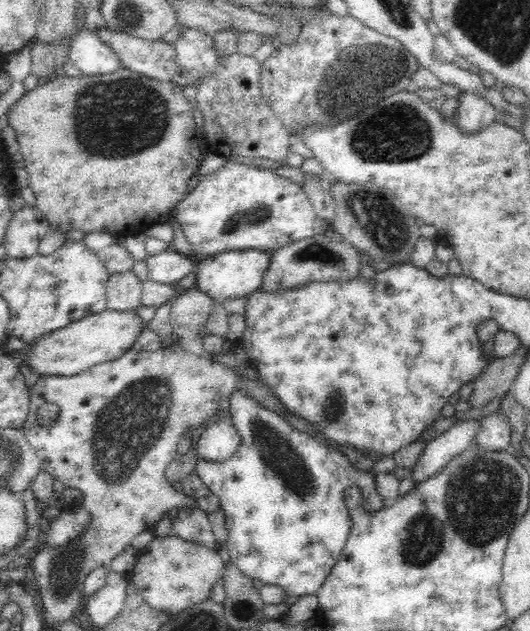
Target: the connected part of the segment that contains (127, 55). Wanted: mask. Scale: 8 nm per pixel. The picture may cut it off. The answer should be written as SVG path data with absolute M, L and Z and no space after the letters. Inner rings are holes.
M99 28L95 33L103 43L113 47L121 67L161 82L173 83L181 77L173 43L162 38L149 41L109 28Z

